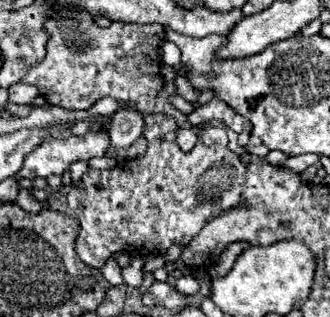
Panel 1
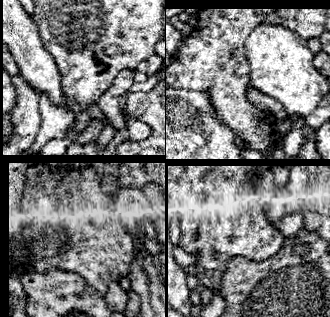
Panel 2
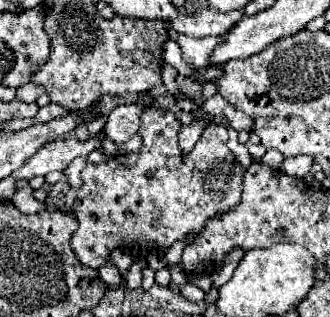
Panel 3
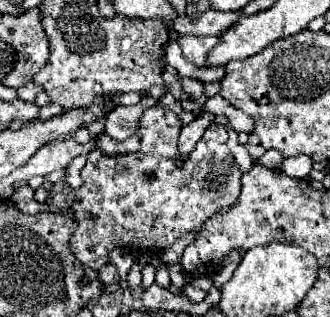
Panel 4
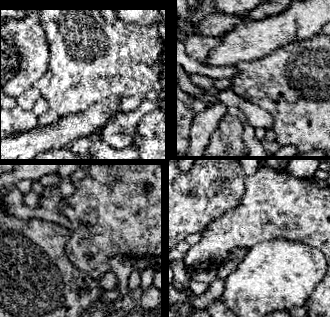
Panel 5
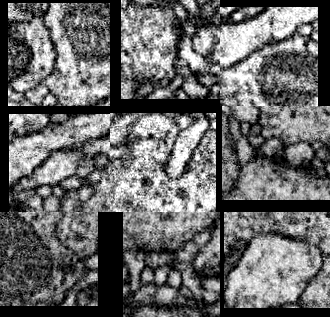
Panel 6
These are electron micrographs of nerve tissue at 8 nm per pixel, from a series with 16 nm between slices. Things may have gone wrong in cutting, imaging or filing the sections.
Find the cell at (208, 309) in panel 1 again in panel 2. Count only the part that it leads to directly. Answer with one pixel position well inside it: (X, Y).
(329, 107)

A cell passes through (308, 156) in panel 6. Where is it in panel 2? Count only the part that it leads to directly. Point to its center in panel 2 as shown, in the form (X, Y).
(172, 39)

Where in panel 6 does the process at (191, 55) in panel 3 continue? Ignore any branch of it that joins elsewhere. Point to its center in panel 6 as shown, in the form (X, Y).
(204, 41)

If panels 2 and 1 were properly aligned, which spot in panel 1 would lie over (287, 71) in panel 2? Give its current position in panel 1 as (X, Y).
(263, 286)

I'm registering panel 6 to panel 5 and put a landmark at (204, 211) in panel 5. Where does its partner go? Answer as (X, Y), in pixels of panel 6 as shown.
(194, 211)

